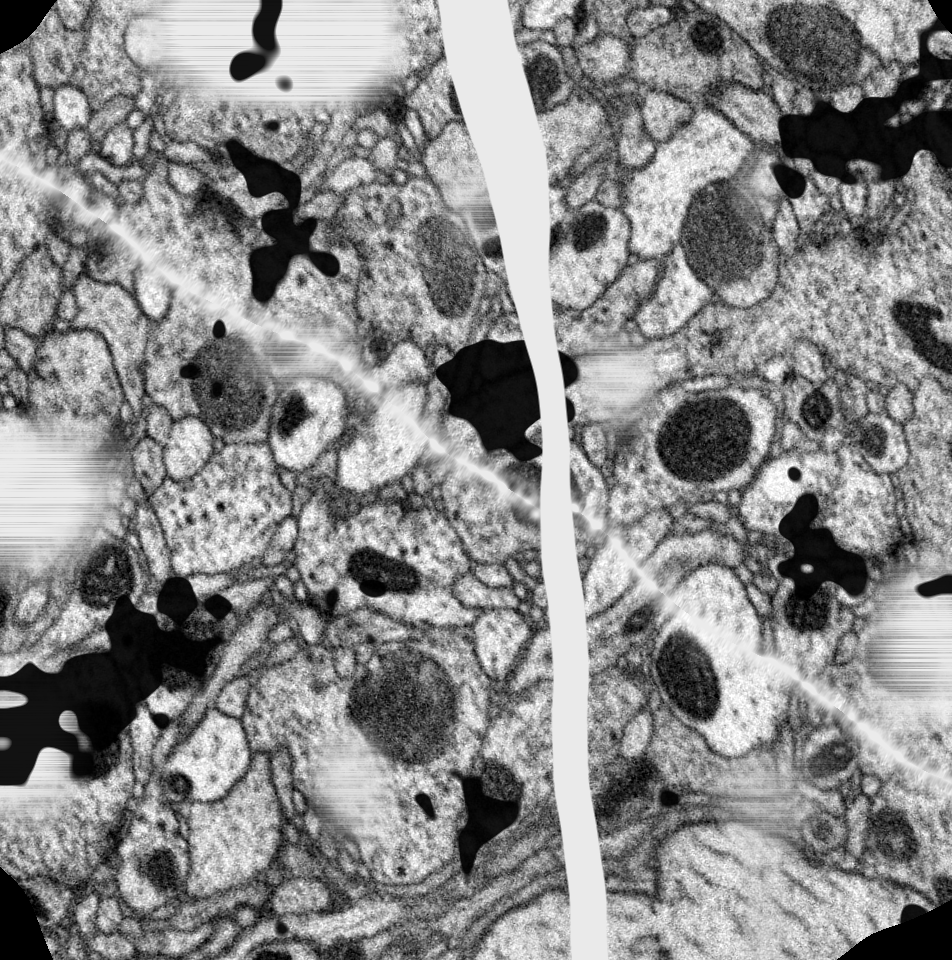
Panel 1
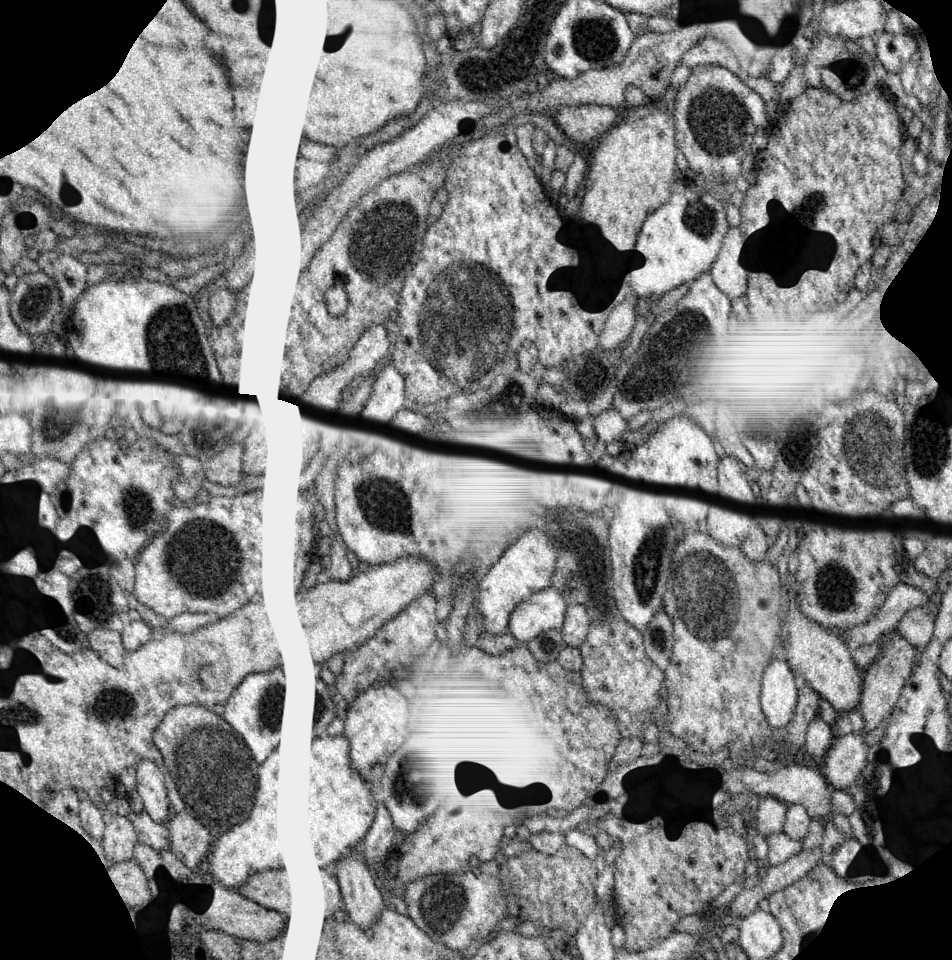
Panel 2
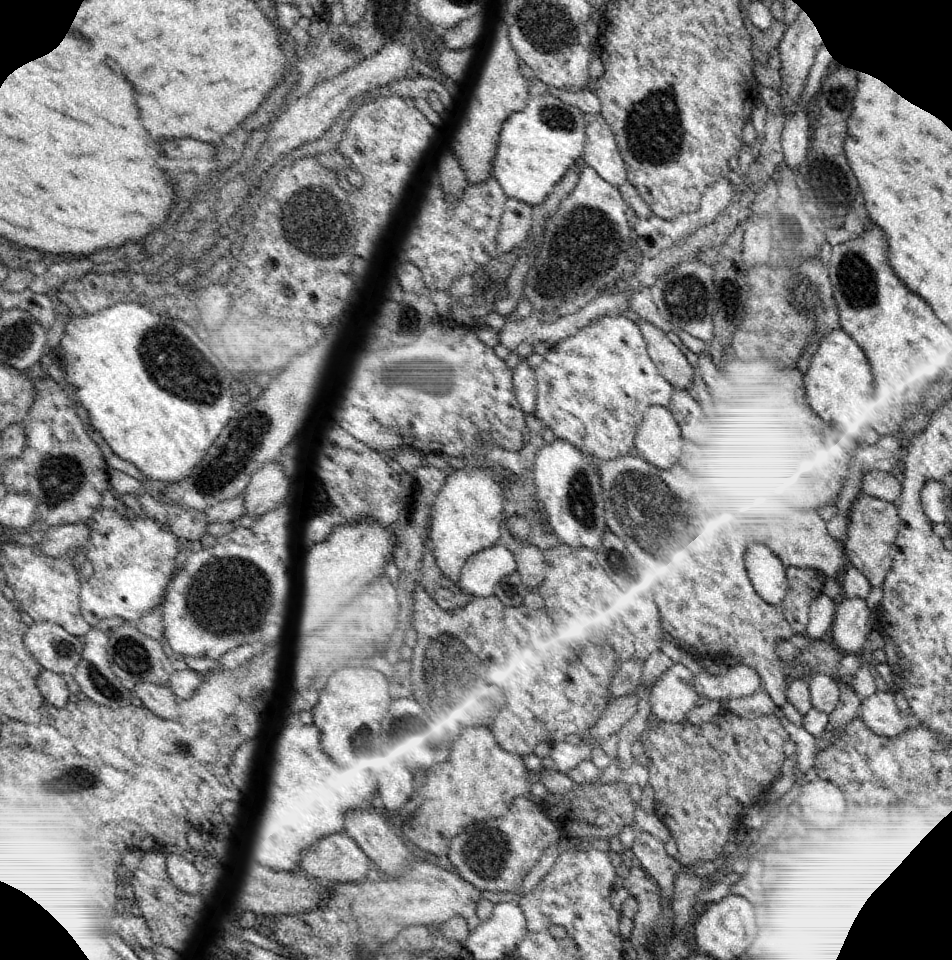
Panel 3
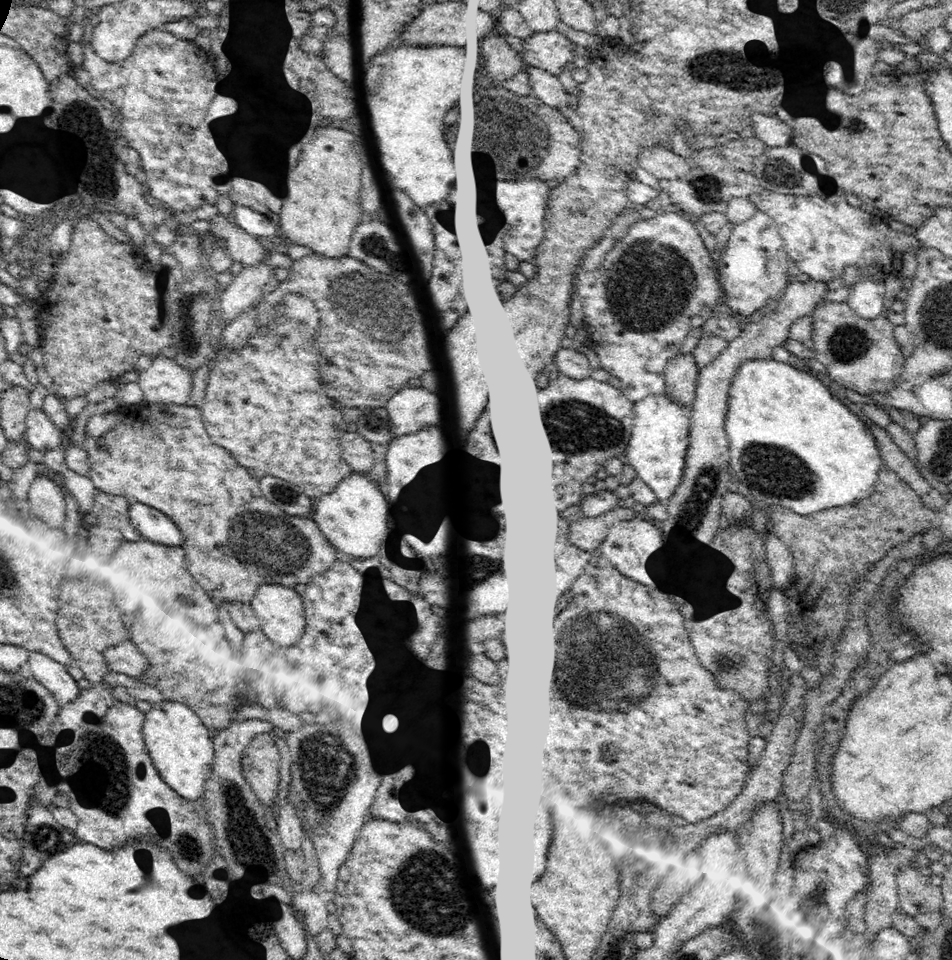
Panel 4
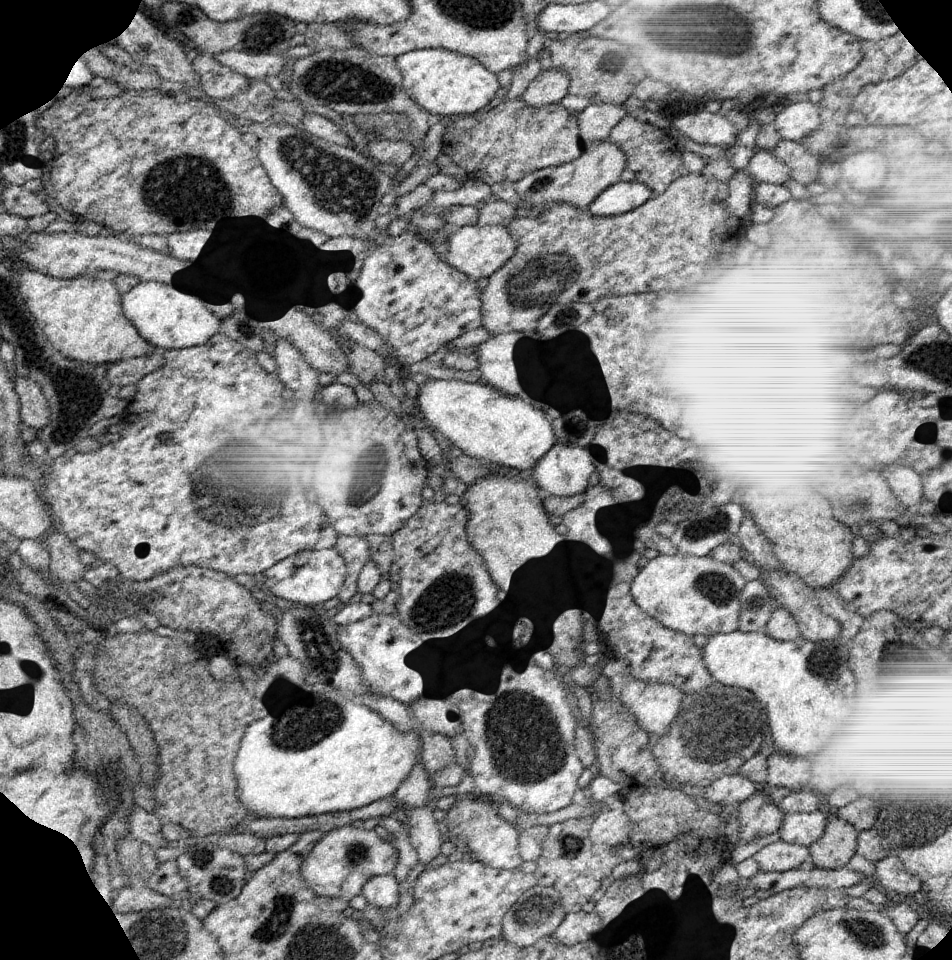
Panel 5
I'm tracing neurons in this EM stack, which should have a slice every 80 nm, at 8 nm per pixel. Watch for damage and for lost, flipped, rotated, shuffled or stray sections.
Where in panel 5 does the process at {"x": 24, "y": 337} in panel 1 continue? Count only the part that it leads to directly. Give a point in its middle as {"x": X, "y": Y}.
{"x": 549, "y": 86}

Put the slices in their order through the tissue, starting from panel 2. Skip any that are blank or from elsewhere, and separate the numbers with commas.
2, 3, 1, 4, 5

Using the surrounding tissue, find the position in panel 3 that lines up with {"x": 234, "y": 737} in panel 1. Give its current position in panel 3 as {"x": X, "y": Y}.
{"x": 508, "y": 178}

